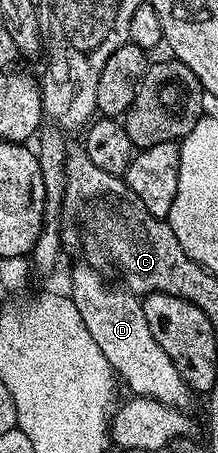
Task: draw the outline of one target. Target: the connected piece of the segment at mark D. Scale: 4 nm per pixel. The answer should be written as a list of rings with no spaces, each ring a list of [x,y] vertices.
[[[79,262],[71,272],[69,295],[93,342],[97,342],[101,354],[105,354],[116,377],[127,383],[131,396],[144,396],[170,408],[190,409],[193,389],[187,385],[177,366],[173,366],[173,358],[157,346],[157,338],[153,338],[153,330],[149,330],[149,322],[145,322],[142,299],[118,283],[110,284],[103,276],[106,275],[100,269],[86,262]]]

